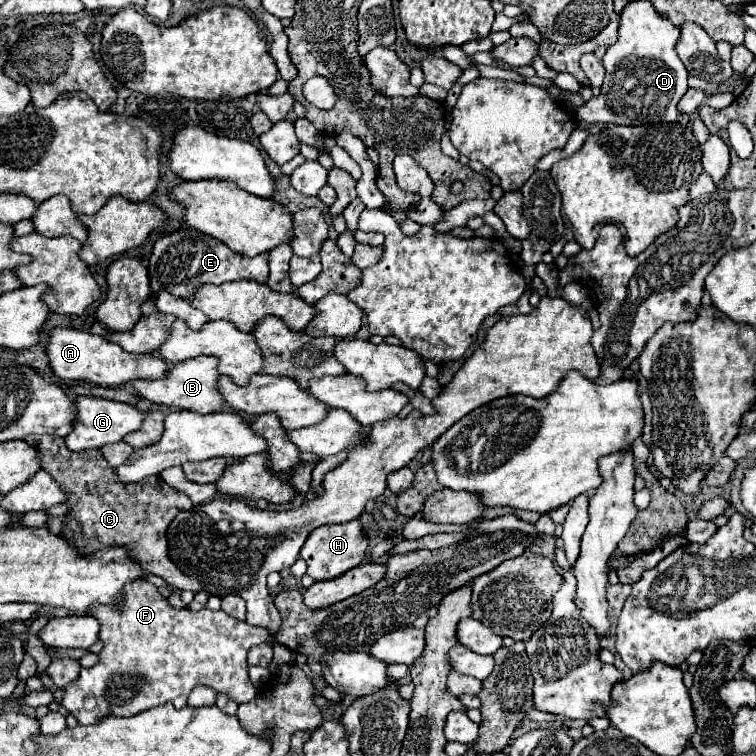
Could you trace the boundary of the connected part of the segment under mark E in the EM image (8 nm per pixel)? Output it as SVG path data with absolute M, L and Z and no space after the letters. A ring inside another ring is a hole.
M180 229L170 235L160 237L154 243L152 257L150 257L150 287L152 293L158 293L162 289L170 291L176 297L192 299L196 289L206 283L222 285L226 281L240 281L240 279L252 279L258 283L268 281L268 255L256 255L246 257L240 253L230 251L222 241L194 231L194 229Z

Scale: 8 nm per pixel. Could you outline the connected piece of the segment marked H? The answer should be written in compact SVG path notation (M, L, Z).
M356 519L356 521L348 521L344 525L324 525L324 527L314 529L302 547L300 557L308 563L306 573L314 581L328 581L328 579L334 579L334 577L346 573L348 569L362 565L366 561L366 553L368 553L368 537L366 537L360 521Z

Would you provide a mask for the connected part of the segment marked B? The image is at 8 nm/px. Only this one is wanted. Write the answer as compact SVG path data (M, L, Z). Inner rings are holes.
M200 355L196 359L188 359L188 361L180 361L180 363L172 365L164 379L154 379L154 381L136 379L130 383L132 383L132 389L136 395L140 395L156 405L164 405L164 407L172 407L172 409L186 409L186 411L196 411L196 413L206 415L206 413L220 411L224 405L224 399L216 391L216 381L218 381L216 359Z

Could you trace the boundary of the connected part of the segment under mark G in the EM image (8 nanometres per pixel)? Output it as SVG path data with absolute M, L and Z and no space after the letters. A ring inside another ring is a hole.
M76 397L74 405L76 405L76 417L72 421L72 431L64 437L64 445L70 451L100 449L102 445L118 443L122 441L126 433L136 431L146 417L146 413L140 413L132 405L110 401L110 399L100 399L100 397Z

